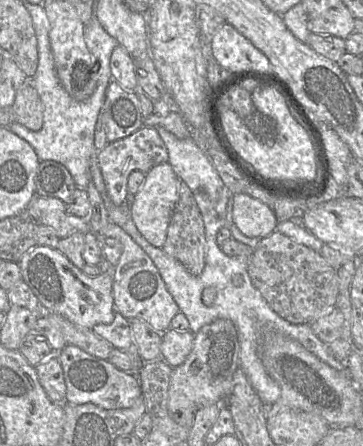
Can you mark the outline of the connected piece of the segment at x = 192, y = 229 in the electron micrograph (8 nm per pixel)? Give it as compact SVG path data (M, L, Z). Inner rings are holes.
M191 192L191 197L178 200L176 203L162 249L169 256L179 261L190 274L198 276L203 271L205 264L205 246L206 237L203 218L193 193Z

